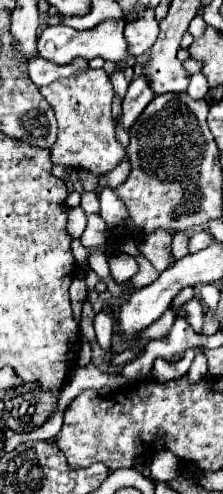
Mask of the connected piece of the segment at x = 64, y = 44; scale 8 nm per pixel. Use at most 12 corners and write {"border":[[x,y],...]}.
{"border":[[124,19],[90,31],[54,25],[38,39],[40,57],[58,65],[102,57],[134,67]]}

